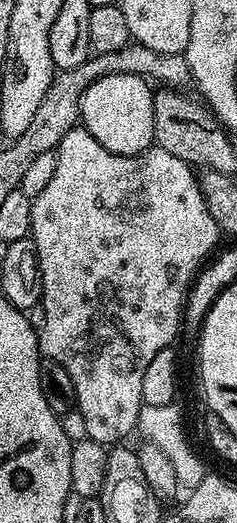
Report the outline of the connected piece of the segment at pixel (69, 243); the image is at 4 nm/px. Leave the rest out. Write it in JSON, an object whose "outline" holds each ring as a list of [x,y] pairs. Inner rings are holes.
{"outline":[[[78,127],[67,131],[67,135],[63,135],[55,152],[57,154],[55,175],[51,175],[47,187],[43,187],[43,191],[39,191],[39,195],[33,198],[31,207],[31,223],[33,224],[31,236],[37,248],[41,268],[39,314],[41,313],[42,319],[45,320],[42,325],[39,325],[39,348],[48,360],[50,357],[55,364],[61,365],[62,371],[69,376],[69,381],[73,384],[73,393],[77,396],[77,405],[81,408],[81,421],[85,424],[84,436],[100,445],[113,447],[124,442],[121,440],[129,432],[137,429],[137,416],[143,404],[141,400],[143,371],[147,371],[151,359],[155,359],[159,351],[170,348],[174,344],[173,340],[179,337],[187,294],[199,270],[206,264],[210,256],[208,253],[216,247],[219,230],[207,209],[194,166],[188,165],[183,159],[175,159],[175,155],[167,151],[150,147],[135,155],[119,155],[107,151],[103,143],[95,139],[95,135],[88,133],[84,127]]]}

